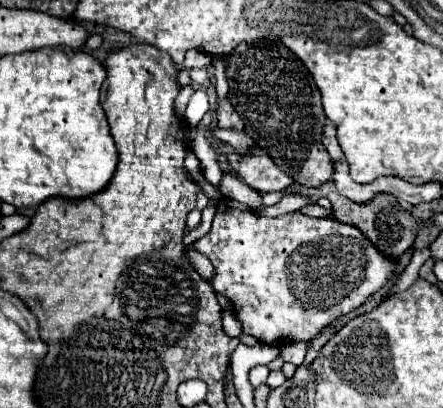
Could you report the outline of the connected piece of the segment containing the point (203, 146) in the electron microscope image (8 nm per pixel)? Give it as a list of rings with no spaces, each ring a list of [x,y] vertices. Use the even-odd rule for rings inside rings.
[[[207,112],[203,116],[203,120],[197,124],[197,136],[193,140],[193,152],[195,156],[201,160],[201,166],[203,166],[203,172],[205,172],[205,178],[219,186],[219,180],[221,180],[221,168],[219,168],[219,162],[217,162],[217,152],[211,144],[211,126],[213,126],[213,112]]]

